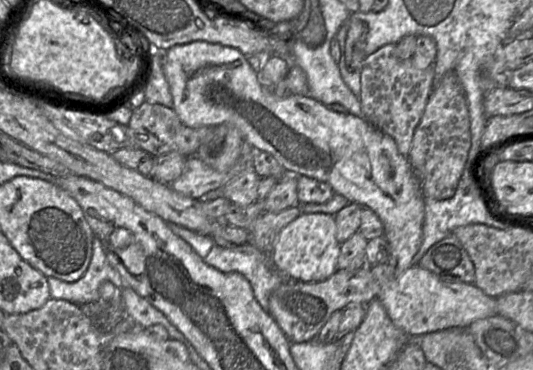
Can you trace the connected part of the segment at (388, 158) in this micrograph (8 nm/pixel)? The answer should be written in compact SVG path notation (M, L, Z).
M193 41L187 44L173 46L164 54L163 71L169 84L173 100L172 109L184 125L196 128L202 126L216 126L223 123L232 124L240 131L242 143L245 140L254 148L255 151L264 151L271 154L282 165L286 172L292 172L298 176L304 175L326 182L331 186L334 193L346 197L349 202L355 202L360 204L362 207L370 208L378 215L384 226L383 237L388 241L390 246L390 254L387 263L391 271L391 277L399 277L411 265L411 260L418 252L422 241L423 223L425 219L425 197L423 195L420 182L409 162L408 156L402 155L399 152L396 142L391 136L374 127L364 117L358 117L350 113L333 111L328 106L316 101L309 95L290 95L285 98L279 98L266 92L261 87L258 80L258 74L248 63L247 57L237 49L231 47L208 43L205 41Z

